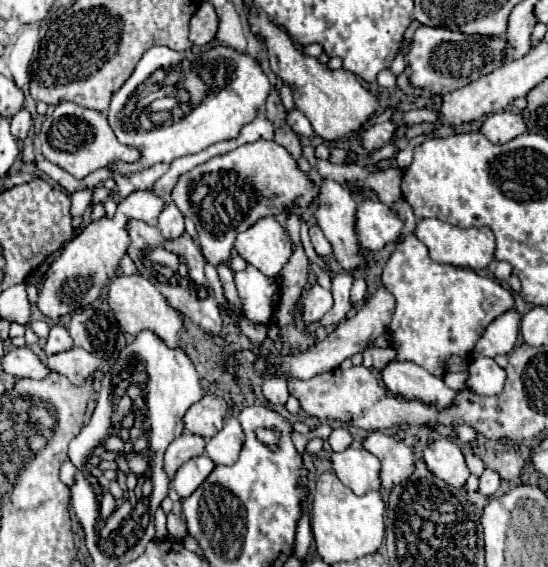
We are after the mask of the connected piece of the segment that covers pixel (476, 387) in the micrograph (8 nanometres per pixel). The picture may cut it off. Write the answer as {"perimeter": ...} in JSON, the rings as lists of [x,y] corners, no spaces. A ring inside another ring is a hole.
{"perimeter":[[[479,358],[469,364],[469,378],[467,388],[481,396],[497,396],[503,392],[505,384],[505,370],[491,358]]]}

